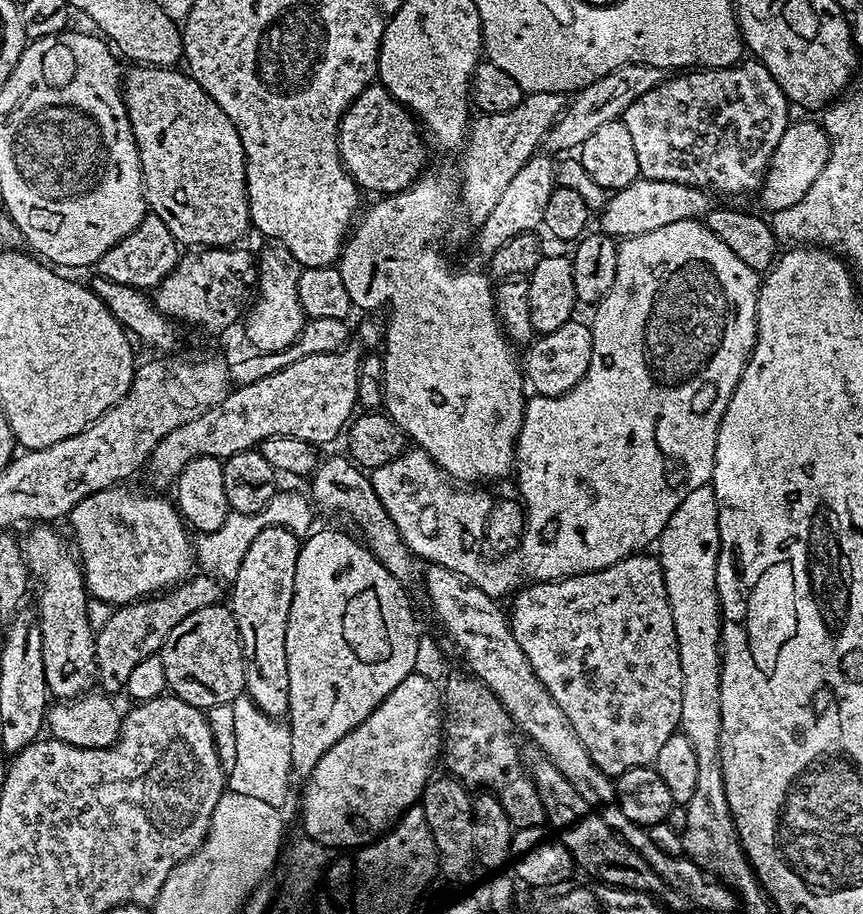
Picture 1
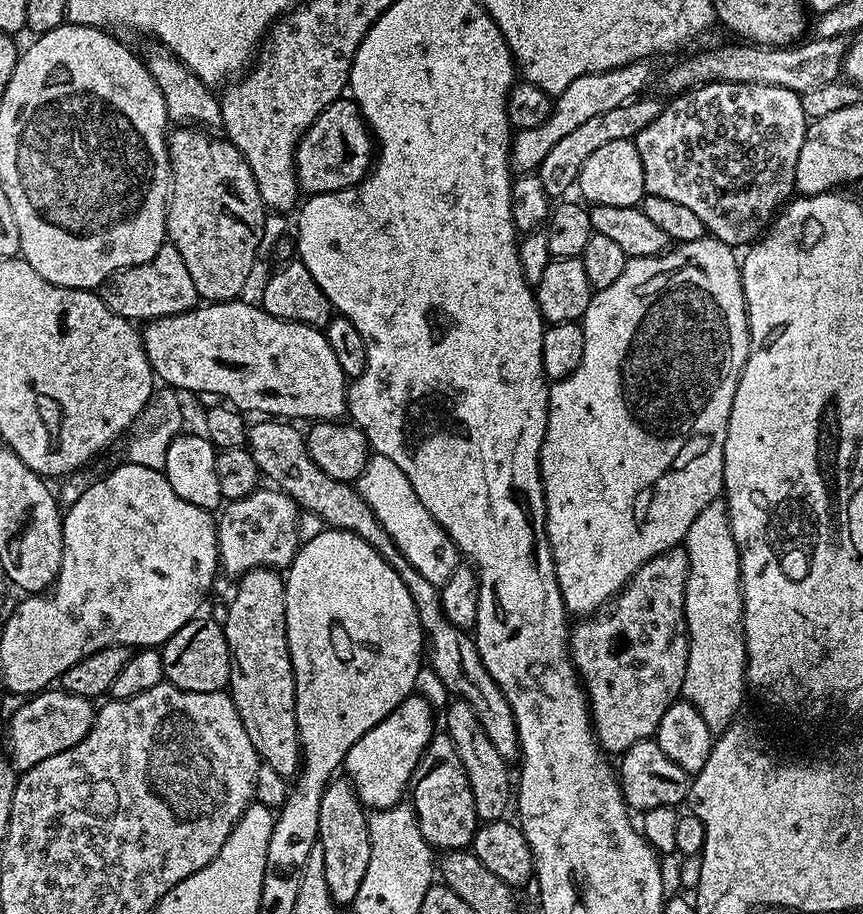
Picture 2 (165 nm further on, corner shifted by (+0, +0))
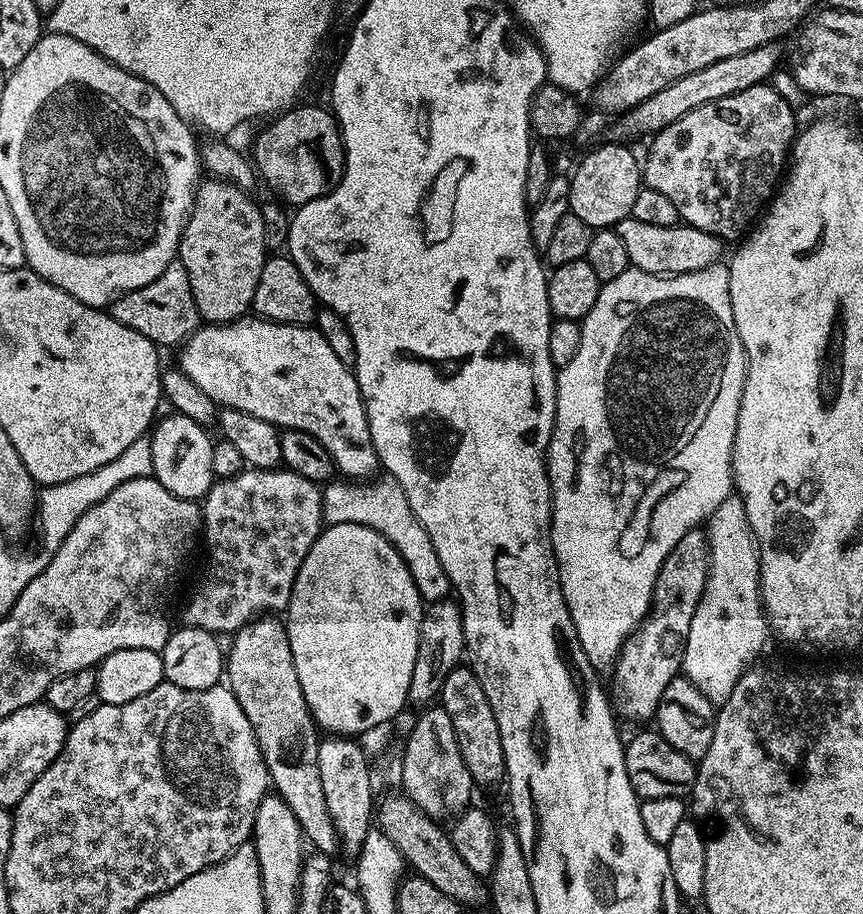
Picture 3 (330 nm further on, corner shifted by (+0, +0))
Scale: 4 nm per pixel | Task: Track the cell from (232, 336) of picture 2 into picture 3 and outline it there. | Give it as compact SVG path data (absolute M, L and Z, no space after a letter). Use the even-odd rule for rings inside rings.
M241 318L232 321L230 324L218 324L197 327L196 331L188 338L187 342L179 349L180 364L179 371L184 372L193 380L194 385L208 395L216 406L225 408L233 408L234 410L244 411L246 414L254 415L255 418L262 418L266 422L279 426L284 430L294 432L305 432L314 437L315 440L327 450L329 458L332 460L335 471L341 472L341 477L347 478L352 482L360 482L363 476L372 476L381 467L380 459L376 457L374 450L374 442L370 438L370 426L368 425L368 415L364 409L364 399L360 396L360 387L356 381L355 371L349 365L343 364L341 360L334 354L334 350L330 350L330 346L326 346L326 338L322 338L322 334L316 331L312 326L301 326L299 324L273 324L271 320L263 318Z

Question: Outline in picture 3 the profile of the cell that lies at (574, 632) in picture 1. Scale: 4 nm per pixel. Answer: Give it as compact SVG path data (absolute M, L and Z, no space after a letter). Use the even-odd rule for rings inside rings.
M703 527L691 528L670 550L666 562L656 579L652 595L652 606L644 621L624 644L620 658L615 665L616 692L632 716L655 717L666 686L681 675L684 662L684 647L690 634L690 622L708 577L708 534Z

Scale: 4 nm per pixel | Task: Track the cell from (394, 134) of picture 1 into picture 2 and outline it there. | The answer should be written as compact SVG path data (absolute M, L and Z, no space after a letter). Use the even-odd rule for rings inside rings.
M351 98L335 100L309 126L294 157L296 183L304 194L337 192L359 184L374 164L374 137L364 123L360 107Z

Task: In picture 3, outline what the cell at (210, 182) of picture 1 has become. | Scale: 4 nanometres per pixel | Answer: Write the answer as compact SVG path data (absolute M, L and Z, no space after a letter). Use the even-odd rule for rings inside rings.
M216 178L209 181L199 187L192 215L180 239L178 263L190 278L201 321L209 325L230 324L251 309L254 290L258 290L258 274L262 274L266 259L264 216L247 191Z

